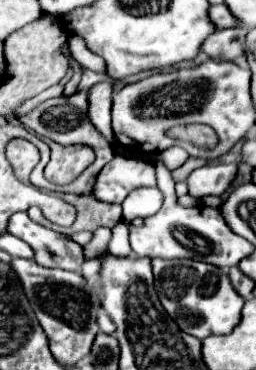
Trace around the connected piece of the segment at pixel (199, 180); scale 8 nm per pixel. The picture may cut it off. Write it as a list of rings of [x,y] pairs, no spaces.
[[[212,162],[188,176],[188,194],[194,198],[204,196],[220,196],[224,190],[230,188],[238,166],[236,164],[222,164]]]

